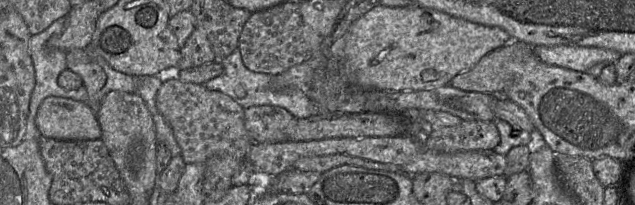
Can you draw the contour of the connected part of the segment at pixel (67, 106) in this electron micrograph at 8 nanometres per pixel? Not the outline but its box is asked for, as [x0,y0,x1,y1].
[36,96,101,140]

